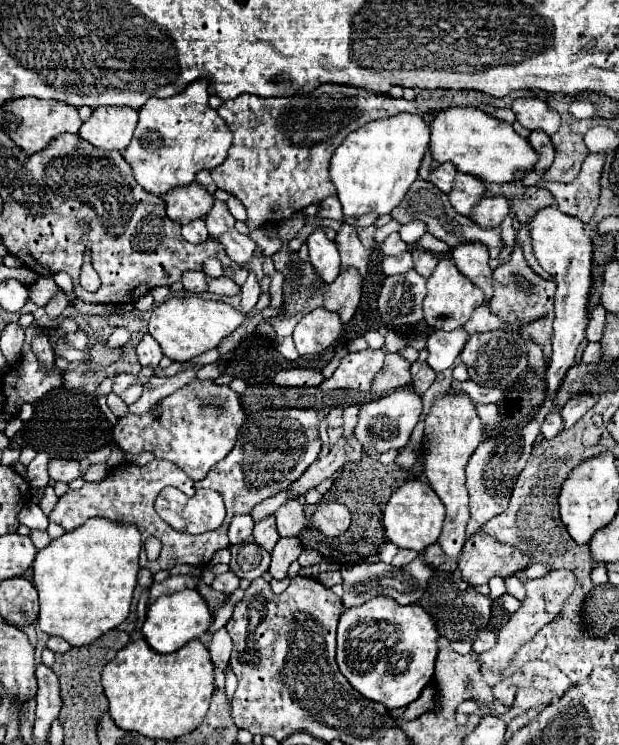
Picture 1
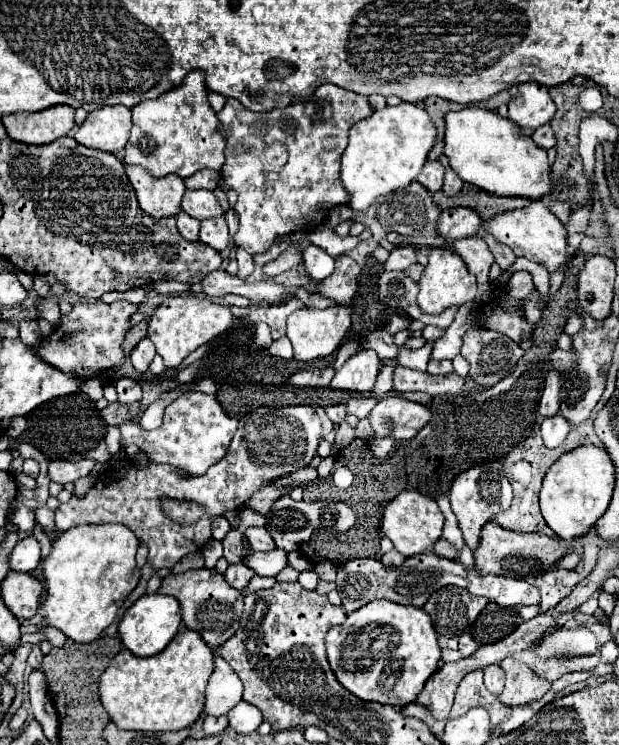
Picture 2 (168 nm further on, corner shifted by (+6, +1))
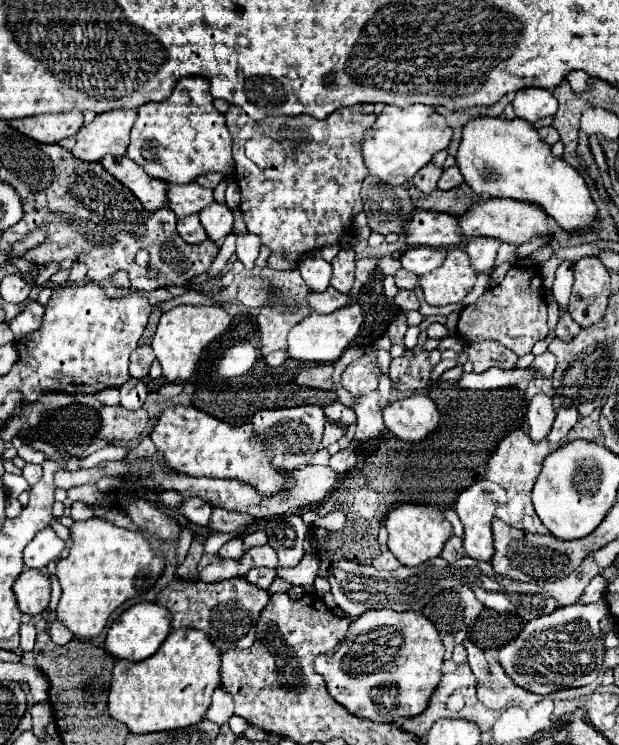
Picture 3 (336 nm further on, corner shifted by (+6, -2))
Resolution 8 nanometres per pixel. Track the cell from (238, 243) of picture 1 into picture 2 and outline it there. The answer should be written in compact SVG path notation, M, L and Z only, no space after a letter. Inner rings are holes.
M215 217L215 219L205 219L201 221L201 233L199 233L199 241L209 243L209 247L217 249L217 251L225 251L229 247L229 231L227 231L227 223L225 217Z

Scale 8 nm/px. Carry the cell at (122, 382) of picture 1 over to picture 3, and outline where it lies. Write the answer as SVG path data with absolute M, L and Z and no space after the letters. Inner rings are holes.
M131 378L129 382L125 382L121 388L121 406L127 410L137 410L143 406L145 396L147 396L147 386L141 380Z

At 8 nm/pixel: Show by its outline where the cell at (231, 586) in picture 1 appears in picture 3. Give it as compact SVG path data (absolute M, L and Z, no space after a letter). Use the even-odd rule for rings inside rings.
M253 568L253 572L249 572L249 576L245 576L245 580L249 580L249 584L267 590L271 586L271 582L275 580L277 572L269 570L269 568Z

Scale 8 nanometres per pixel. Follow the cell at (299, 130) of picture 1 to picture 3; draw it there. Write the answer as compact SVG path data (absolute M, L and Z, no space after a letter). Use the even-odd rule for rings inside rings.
M361 104L337 108L331 112L325 120L317 120L313 116L279 116L269 118L269 126L263 126L263 132L267 132L271 138L281 140L281 130L285 130L285 152L289 156L289 162L285 162L283 172L279 172L275 178L267 176L245 156L245 142L251 138L253 130L261 130L261 124L245 116L241 108L229 106L227 128L233 138L233 160L235 160L235 182L241 190L241 214L247 224L247 232L259 236L261 244L271 250L267 258L267 266L275 270L293 270L303 256L303 252L313 252L329 244L337 244L341 234L345 234L353 226L353 216L363 210L361 202L361 184L367 176L367 168L361 160L361 154L357 150L359 138L365 134L369 126L375 122L375 114L365 114L361 110Z

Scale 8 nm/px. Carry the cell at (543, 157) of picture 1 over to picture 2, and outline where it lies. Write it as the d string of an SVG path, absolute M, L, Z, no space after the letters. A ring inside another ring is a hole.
M541 125L539 129L535 129L533 133L533 141L543 147L543 149L551 149L555 145L555 133L551 129L551 125Z

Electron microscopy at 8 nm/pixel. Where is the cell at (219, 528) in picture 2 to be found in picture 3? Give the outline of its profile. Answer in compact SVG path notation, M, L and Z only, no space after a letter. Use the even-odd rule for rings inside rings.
M185 498L183 514L195 526L207 528L209 526L209 518L211 518L211 506L207 502L203 502L201 498Z

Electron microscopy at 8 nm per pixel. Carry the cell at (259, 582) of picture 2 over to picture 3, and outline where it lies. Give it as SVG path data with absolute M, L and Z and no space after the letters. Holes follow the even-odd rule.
M305 554L301 558L301 562L293 568L277 568L277 578L287 580L293 586L301 586L305 592L311 592L313 580L317 576L317 568L319 568L319 560L315 554Z

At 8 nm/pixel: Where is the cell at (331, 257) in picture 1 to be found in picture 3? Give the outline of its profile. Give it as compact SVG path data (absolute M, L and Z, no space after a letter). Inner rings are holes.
M307 252L299 262L299 272L307 286L315 292L323 292L329 286L331 278L331 264L321 258L319 252Z

